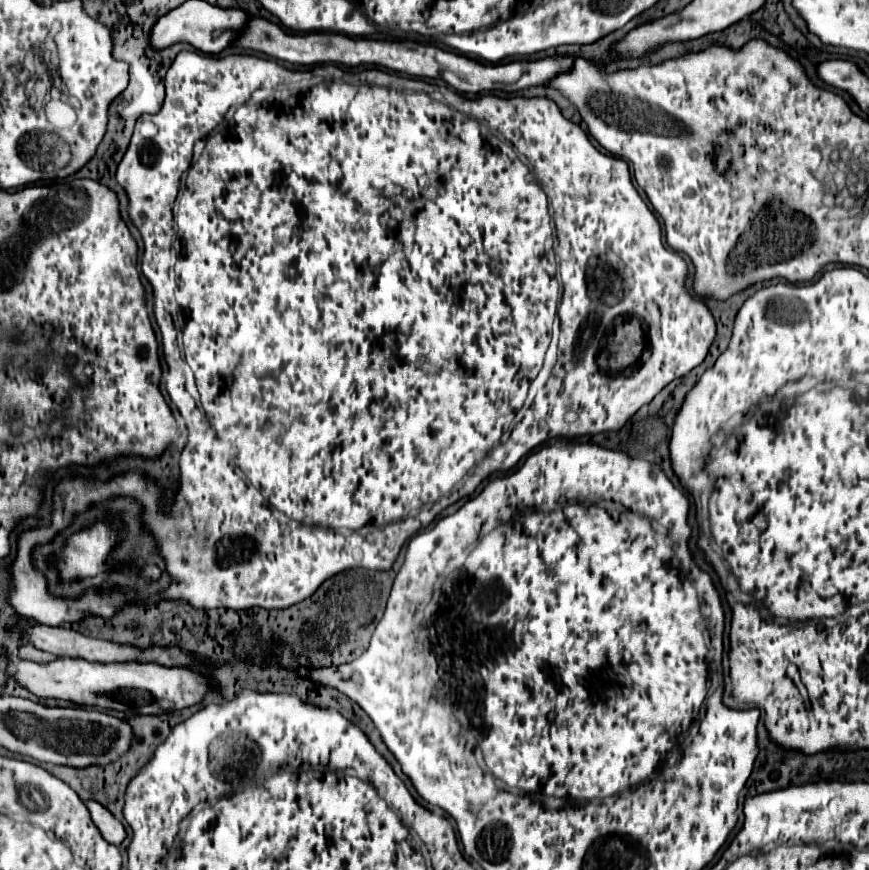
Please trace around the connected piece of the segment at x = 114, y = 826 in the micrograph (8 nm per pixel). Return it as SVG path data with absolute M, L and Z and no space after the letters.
M83 801L95 827L101 831L103 839L113 843L113 845L119 845L123 839L125 839L125 827L121 825L121 821L117 821L103 805L99 805L97 801Z

